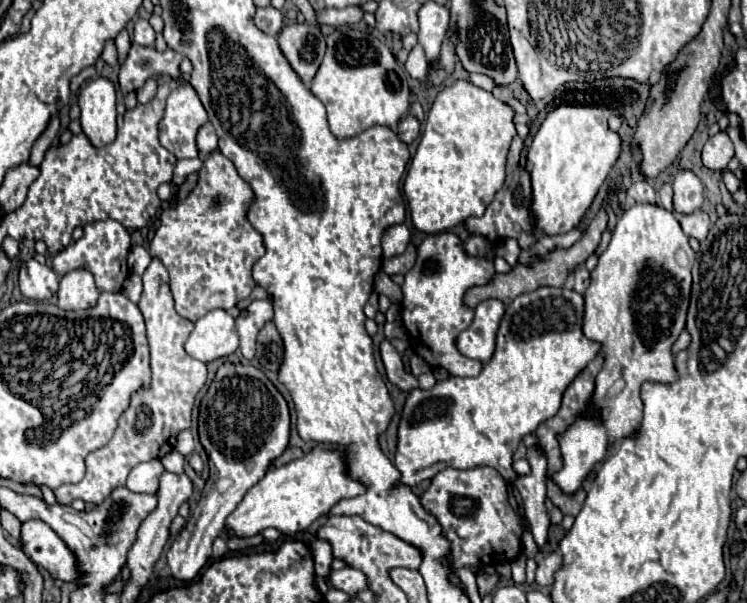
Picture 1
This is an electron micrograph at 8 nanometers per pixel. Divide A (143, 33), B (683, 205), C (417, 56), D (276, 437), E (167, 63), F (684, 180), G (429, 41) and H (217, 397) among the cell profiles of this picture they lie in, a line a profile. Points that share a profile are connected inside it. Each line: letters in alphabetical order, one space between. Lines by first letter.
A
B F
C
D H
E
G

